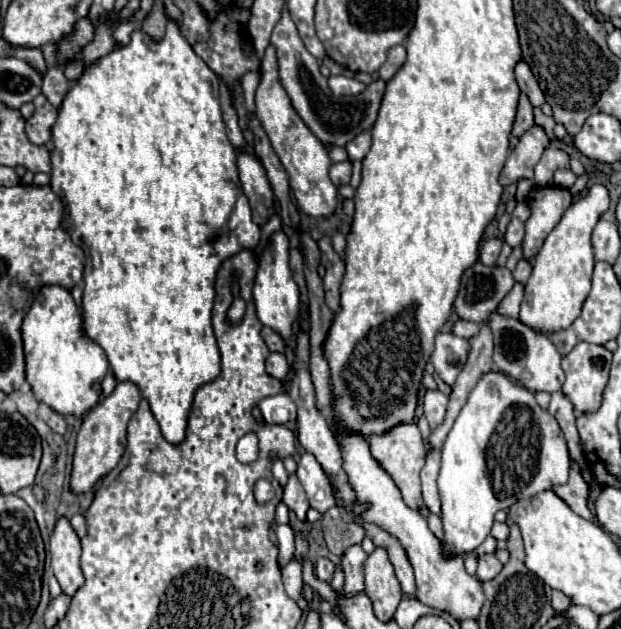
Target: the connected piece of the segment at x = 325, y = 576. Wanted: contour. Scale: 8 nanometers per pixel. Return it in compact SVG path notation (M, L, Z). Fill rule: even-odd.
M320 557L314 567L316 567L316 577L320 581L326 581L326 583L332 581L332 577L334 577L334 563L328 557Z

